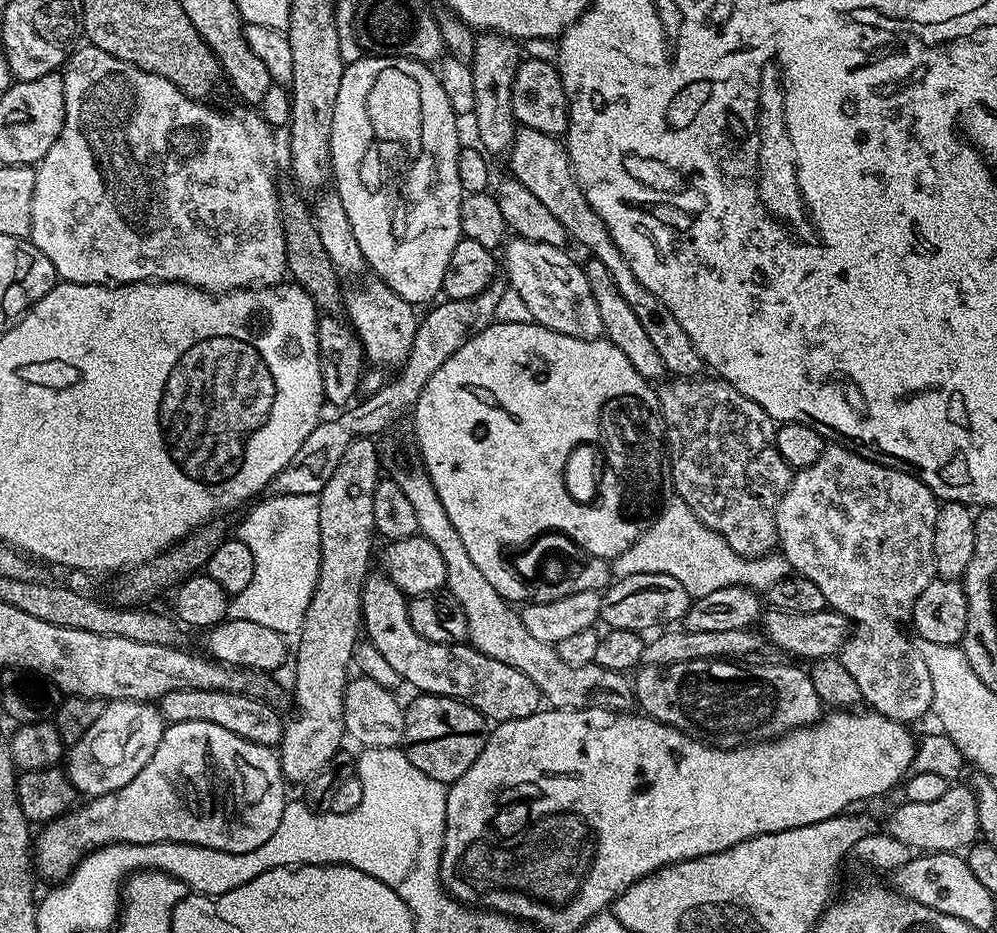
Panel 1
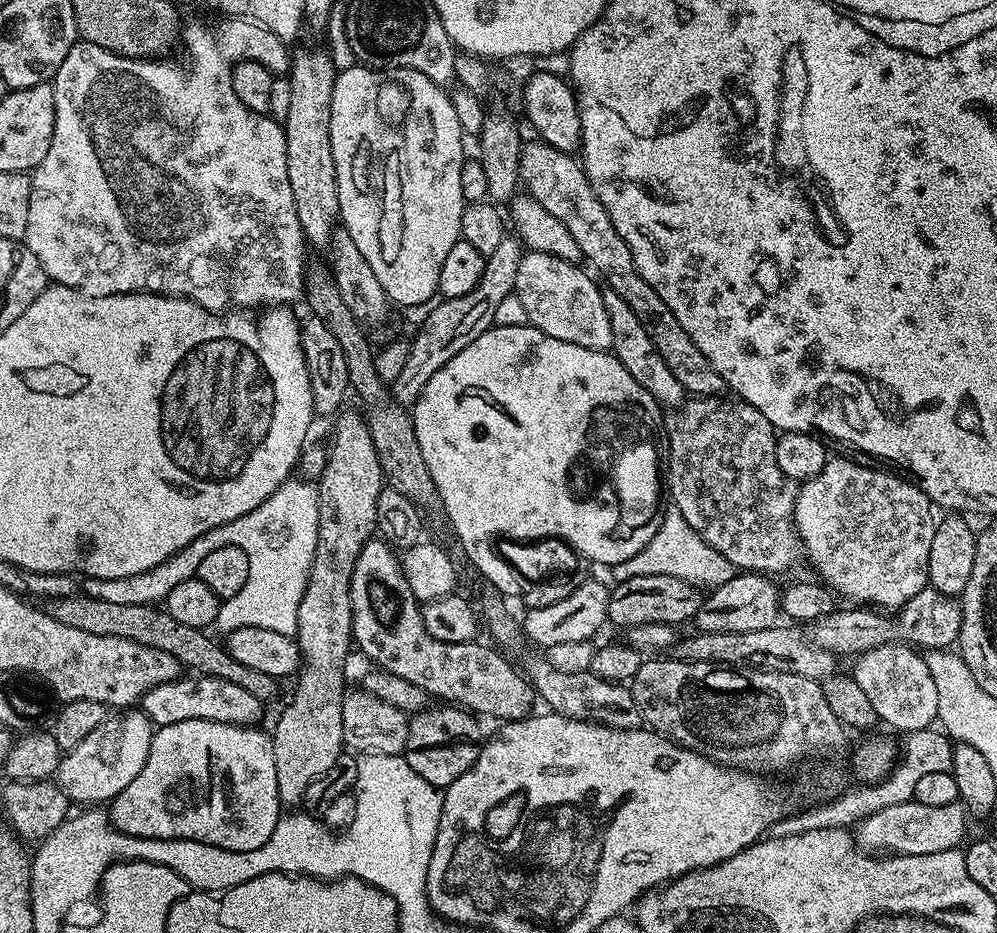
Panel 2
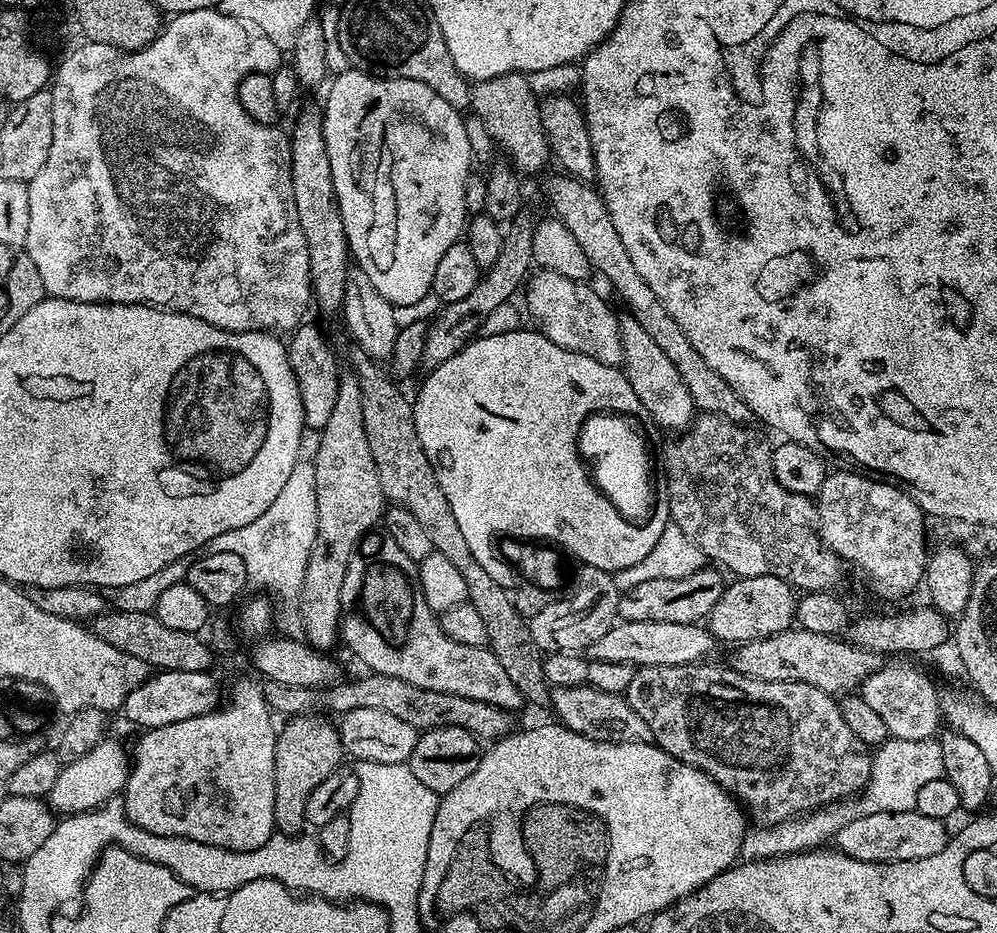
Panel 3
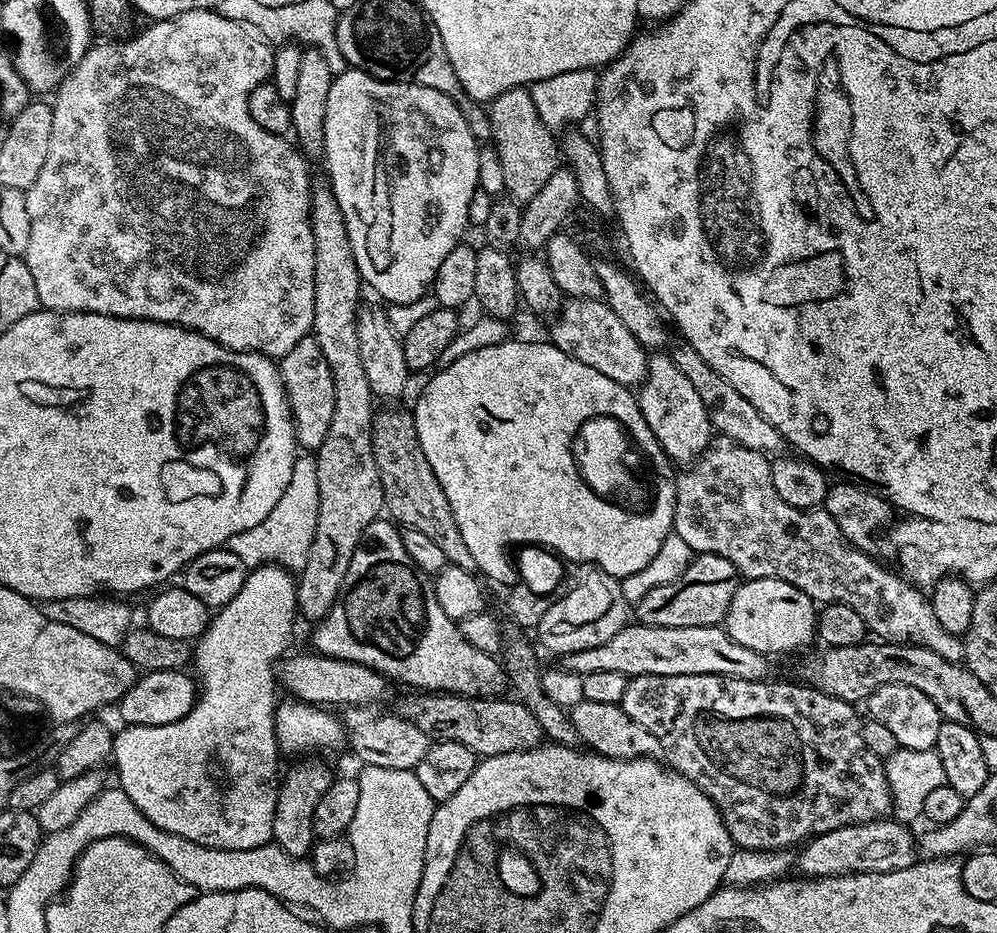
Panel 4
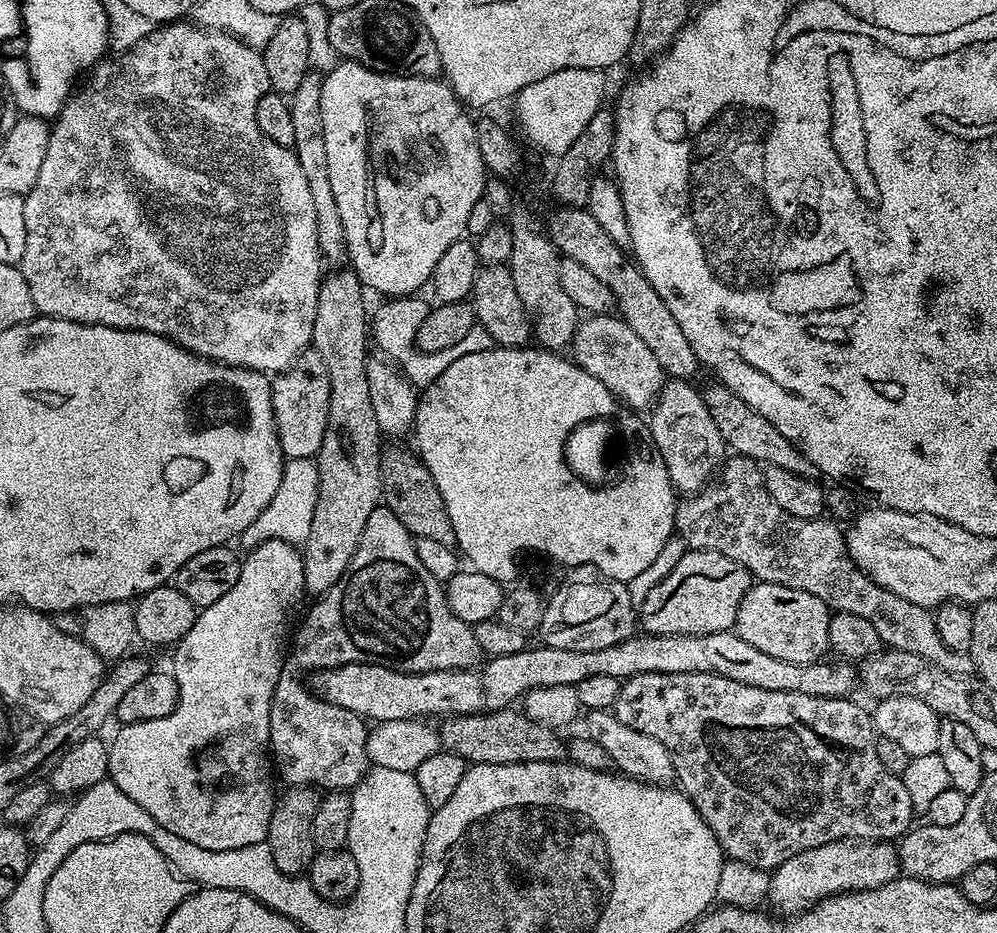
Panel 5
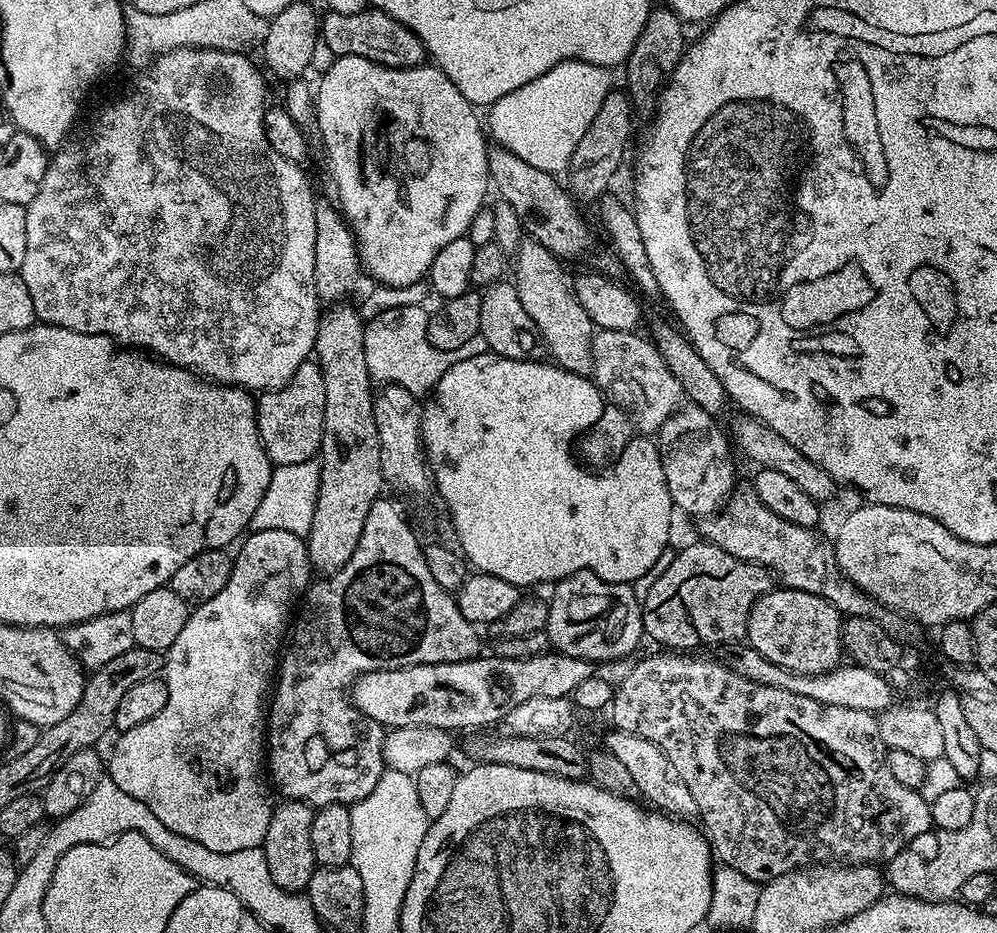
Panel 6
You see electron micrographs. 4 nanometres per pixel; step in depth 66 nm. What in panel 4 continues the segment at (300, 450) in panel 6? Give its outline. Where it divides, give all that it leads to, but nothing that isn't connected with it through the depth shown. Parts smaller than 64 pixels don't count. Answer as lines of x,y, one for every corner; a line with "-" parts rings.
315,336
302,337
285,356
279,357
278,367
288,396
288,408
292,412
292,425
296,431
296,442
301,449
318,450
326,442
326,430
330,430
330,418
334,418
334,378
322,350
318,350

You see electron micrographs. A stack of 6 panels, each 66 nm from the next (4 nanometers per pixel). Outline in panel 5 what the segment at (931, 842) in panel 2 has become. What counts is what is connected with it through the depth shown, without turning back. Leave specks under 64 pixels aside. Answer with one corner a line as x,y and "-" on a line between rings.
835,840
802,850
802,854
794,854
794,858
786,858
786,862
779,864
771,873
766,900
777,908
777,913
795,914
837,892
877,888
897,879
897,876
898,848
895,843
886,840

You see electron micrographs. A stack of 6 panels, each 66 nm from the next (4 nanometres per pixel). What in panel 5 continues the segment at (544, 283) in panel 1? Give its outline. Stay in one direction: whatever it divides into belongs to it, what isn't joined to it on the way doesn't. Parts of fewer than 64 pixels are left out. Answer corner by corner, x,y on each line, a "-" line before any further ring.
592,314
581,319
573,334
570,356
580,367
594,374
594,378
609,388
628,410
651,409
666,383
666,373
658,366
658,358
650,354
646,342
642,342
642,338
616,314

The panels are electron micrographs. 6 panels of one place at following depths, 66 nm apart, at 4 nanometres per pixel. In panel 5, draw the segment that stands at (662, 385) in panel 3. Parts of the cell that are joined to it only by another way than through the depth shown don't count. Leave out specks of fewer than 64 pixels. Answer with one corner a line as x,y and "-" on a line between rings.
669,379
650,412
652,443
662,456
673,488
680,494
695,494
707,488
726,460
722,434
718,434
718,426
714,426
714,418
710,418
703,395
692,386
686,380

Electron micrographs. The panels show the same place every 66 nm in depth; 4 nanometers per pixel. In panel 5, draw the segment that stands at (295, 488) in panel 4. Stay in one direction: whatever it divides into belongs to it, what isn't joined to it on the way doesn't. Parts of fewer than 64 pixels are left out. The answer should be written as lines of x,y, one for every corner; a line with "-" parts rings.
285,459
282,482
278,482
278,491
270,498
270,506
246,526
246,530
238,537
245,549
251,550
267,540
281,540
293,546
302,546
306,538
310,538
310,522
314,518
314,506
318,494
318,474
315,459

